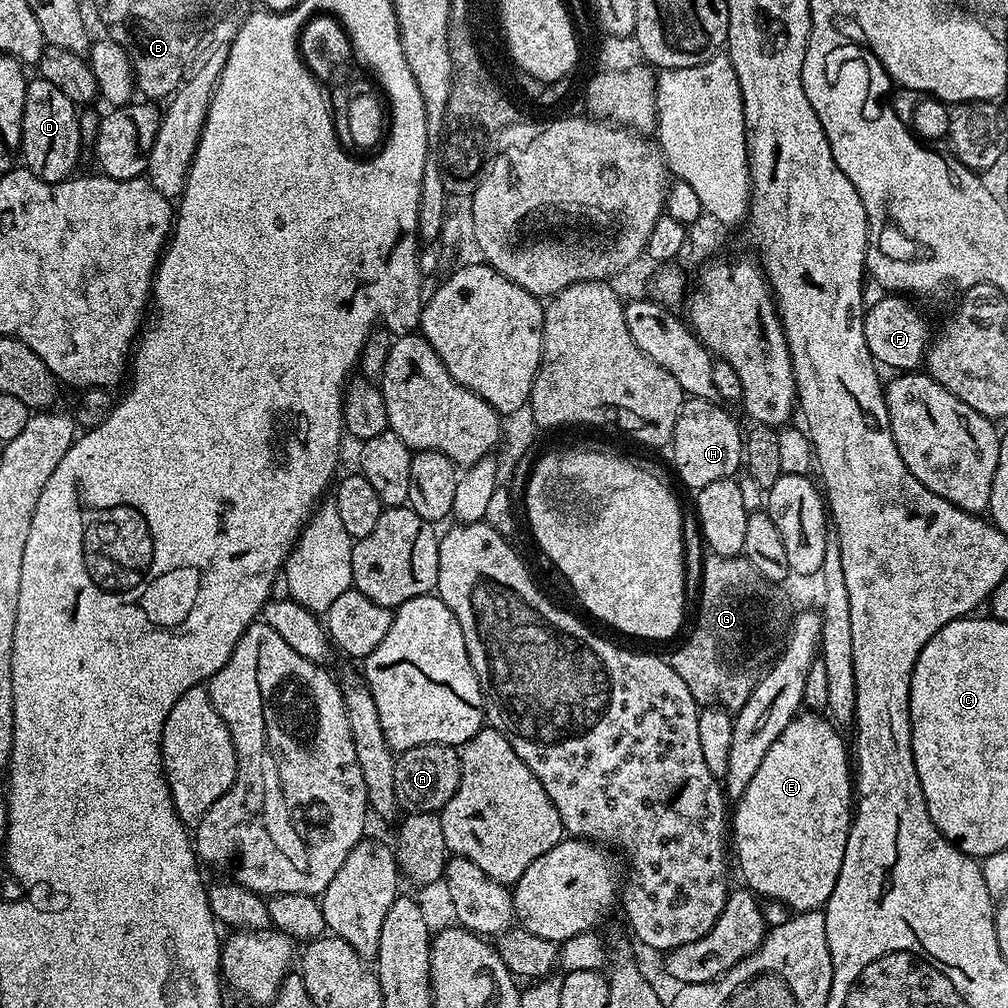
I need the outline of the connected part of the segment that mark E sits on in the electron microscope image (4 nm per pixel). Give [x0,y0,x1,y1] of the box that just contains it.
[730,714,854,913]

